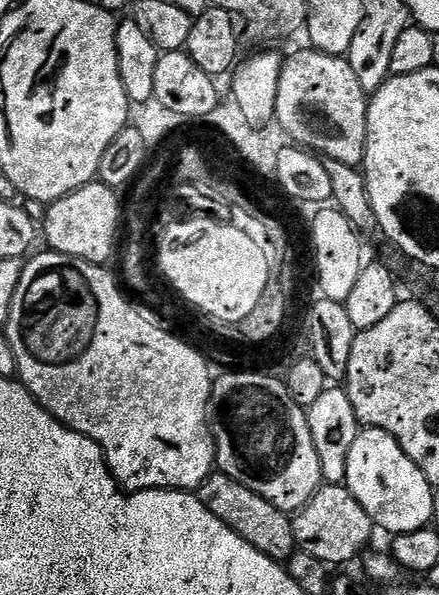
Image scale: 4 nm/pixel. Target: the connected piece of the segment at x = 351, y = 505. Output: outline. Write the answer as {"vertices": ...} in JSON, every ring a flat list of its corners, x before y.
{"vertices":[[323,484,312,500,308,500,306,507,293,515,292,521,295,547,308,557,327,562,330,566,342,566,352,561,369,544,370,533,376,530,368,512,364,512,344,484]]}

